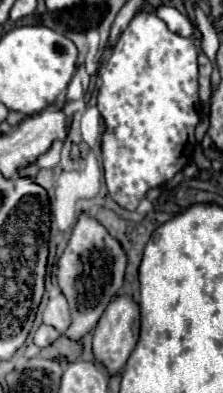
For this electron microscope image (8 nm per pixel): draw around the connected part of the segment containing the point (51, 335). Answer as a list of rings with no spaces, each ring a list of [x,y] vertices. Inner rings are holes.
[[[40,325],[38,331],[34,333],[34,343],[38,347],[48,347],[52,341],[56,341],[60,337],[60,333],[56,329],[52,329],[50,325]]]

